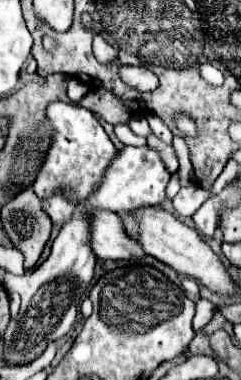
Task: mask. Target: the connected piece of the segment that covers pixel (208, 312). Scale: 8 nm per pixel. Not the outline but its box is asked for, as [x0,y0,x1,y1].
[193,300,215,330]

